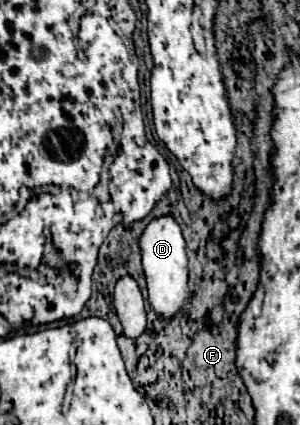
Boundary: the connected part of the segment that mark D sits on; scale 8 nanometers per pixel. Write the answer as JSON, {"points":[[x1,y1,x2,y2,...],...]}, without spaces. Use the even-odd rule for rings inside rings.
{"points":[[161,215,157,219,151,219,139,237,139,247,141,247,141,261,149,289,149,301,161,317,171,319,189,297,185,241,181,235,181,227,173,219,173,215]]}

